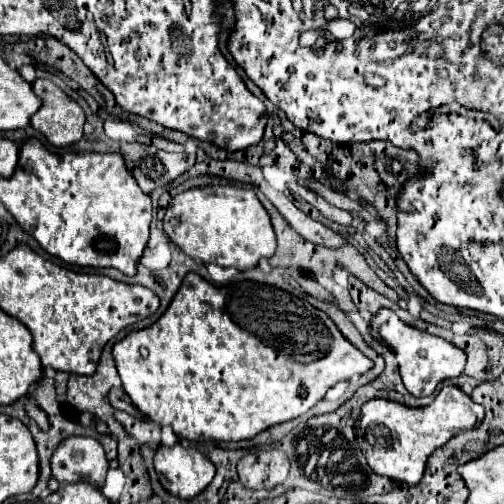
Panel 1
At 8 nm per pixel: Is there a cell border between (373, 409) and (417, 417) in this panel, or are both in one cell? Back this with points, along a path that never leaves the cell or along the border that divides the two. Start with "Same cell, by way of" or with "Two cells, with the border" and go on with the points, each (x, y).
Same cell, by way of (395, 411)

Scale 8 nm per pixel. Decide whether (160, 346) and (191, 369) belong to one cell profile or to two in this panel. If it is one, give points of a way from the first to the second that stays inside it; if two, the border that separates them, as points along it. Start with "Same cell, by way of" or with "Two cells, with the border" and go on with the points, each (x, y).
Same cell, by way of (175, 363)

